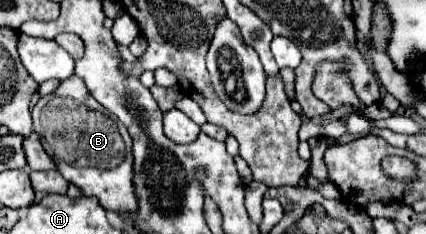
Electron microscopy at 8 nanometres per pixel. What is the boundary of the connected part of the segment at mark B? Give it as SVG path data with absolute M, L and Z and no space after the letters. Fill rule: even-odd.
M77 75L61 83L51 95L39 99L31 113L33 131L39 131L45 151L69 183L75 183L83 195L97 197L107 211L123 215L137 213L139 197L133 185L131 139L129 135L125 139L125 127L121 131L119 119L89 95L85 83ZM55 97L67 97L73 101L55 101Z

